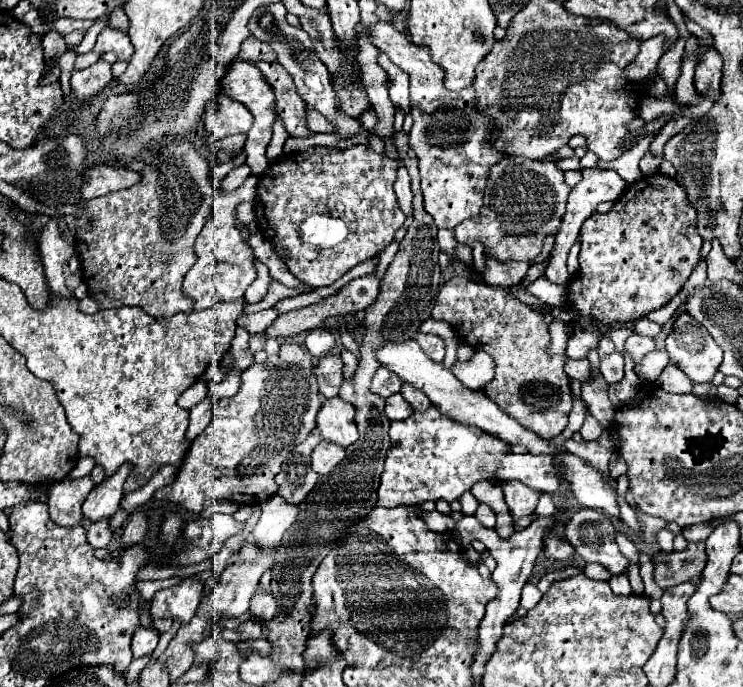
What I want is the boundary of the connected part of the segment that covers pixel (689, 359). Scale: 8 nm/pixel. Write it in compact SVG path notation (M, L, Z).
M689 313L677 317L673 331L665 339L665 349L669 359L693 383L709 383L723 361L723 351L717 347L709 331Z

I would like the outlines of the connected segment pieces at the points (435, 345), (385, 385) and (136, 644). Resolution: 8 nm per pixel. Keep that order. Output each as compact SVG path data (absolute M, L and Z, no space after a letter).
M419 333L419 335L415 337L415 341L419 343L419 347L423 349L423 353L427 353L427 357L429 357L431 361L437 361L437 363L443 361L443 357L445 357L445 341L443 341L443 337Z
M380 367L373 376L371 389L373 389L373 393L387 399L389 395L393 395L393 393L397 393L401 389L401 381L387 367Z
M139 625L135 629L135 633L133 633L133 639L131 639L133 657L141 657L141 655L147 655L147 653L153 653L153 649L157 647L157 641L159 641L159 633L155 629Z

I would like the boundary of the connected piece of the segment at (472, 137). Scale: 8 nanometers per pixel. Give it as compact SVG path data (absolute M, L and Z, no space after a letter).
M379 21L369 31L371 31L371 37L373 37L373 45L379 47L381 51L385 51L389 55L389 59L411 77L411 89L409 89L411 91L411 115L413 115L415 123L413 123L411 133L409 133L409 137L411 137L409 145L419 159L421 191L423 191L423 199L425 199L423 201L425 211L433 217L437 227L445 227L445 229L455 229L461 221L479 217L489 169L491 169L491 165L505 159L507 153L495 149L495 145L491 141L493 135L499 135L499 129L493 125L491 117L487 117L483 113L483 109L477 107L475 87L471 85L471 87L465 87L461 91L447 91L445 71L437 63L431 61L429 49L415 45L409 37L395 31L391 23Z

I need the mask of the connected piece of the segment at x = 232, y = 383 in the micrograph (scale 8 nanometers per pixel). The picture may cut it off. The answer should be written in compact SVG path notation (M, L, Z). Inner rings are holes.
M229 371L219 385L211 385L209 395L215 395L217 399L223 399L223 397L235 395L239 391L239 387L241 387L241 377L237 375L237 371Z

